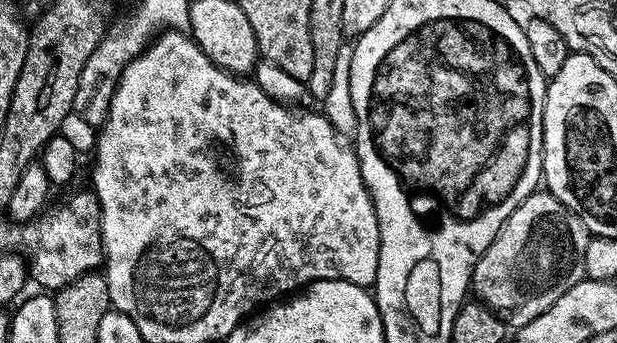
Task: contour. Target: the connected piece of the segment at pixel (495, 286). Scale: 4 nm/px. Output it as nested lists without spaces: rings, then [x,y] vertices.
[[[536,191],[528,195],[528,199],[504,219],[504,227],[500,227],[488,251],[474,264],[473,296],[478,296],[475,298],[493,313],[505,315],[511,326],[532,323],[532,319],[544,315],[564,291],[572,291],[576,283],[584,280],[584,251],[588,251],[591,236],[578,216],[550,192]]]

